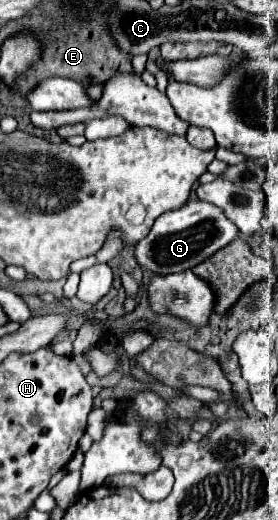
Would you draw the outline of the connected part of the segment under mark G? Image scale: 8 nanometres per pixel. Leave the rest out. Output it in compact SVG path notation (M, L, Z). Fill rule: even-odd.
M191 199L179 209L171 209L163 213L151 233L135 245L135 261L153 273L165 275L165 273L181 273L187 269L193 269L195 265L203 263L207 257L211 257L215 251L219 251L223 245L231 243L237 237L237 229L223 211L211 203Z

